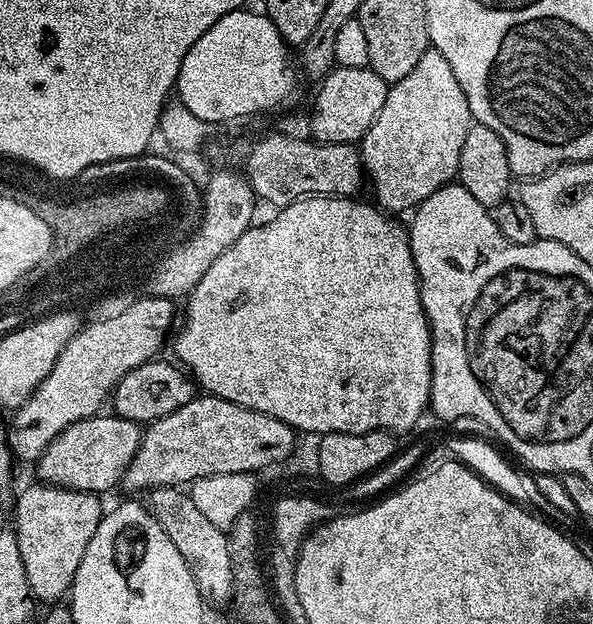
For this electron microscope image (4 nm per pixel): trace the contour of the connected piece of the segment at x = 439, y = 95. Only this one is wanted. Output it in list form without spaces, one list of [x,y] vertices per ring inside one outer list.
[[[427,50],[424,58],[420,58],[420,62],[416,62],[416,66],[404,74],[404,78],[387,87],[384,106],[380,106],[376,122],[360,141],[362,167],[369,187],[370,184],[374,187],[373,199],[377,207],[390,214],[399,214],[405,208],[410,210],[422,204],[429,196],[436,194],[436,190],[451,183],[458,174],[460,150],[464,150],[464,138],[471,123],[468,98],[464,98],[464,90],[460,90],[456,74],[452,74],[452,66],[448,66],[439,52]]]

